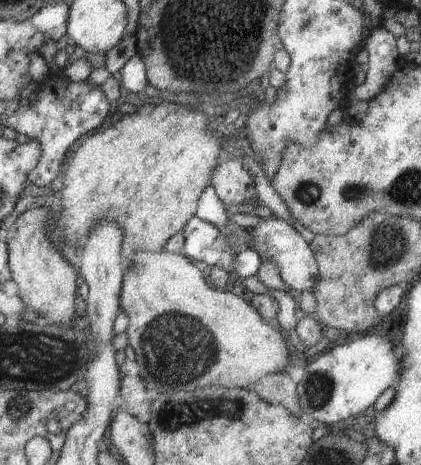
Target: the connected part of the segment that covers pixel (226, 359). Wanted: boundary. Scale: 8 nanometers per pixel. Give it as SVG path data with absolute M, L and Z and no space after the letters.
M138 252L136 254L136 264L134 268L127 266L125 270L124 290L122 297L123 311L130 316L130 328L128 336L130 345L135 349L136 360L140 364L141 375L147 381L147 384L157 389L161 393L170 391L192 391L206 387L225 387L230 389L244 388L249 389L256 382L263 380L264 375L268 373L286 372L288 366L292 364L292 352L290 352L290 339L281 328L273 328L264 320L263 314L252 306L246 298L242 298L240 291L236 289L219 289L212 284L207 284L202 270L192 262L192 258L183 253L162 252Z

